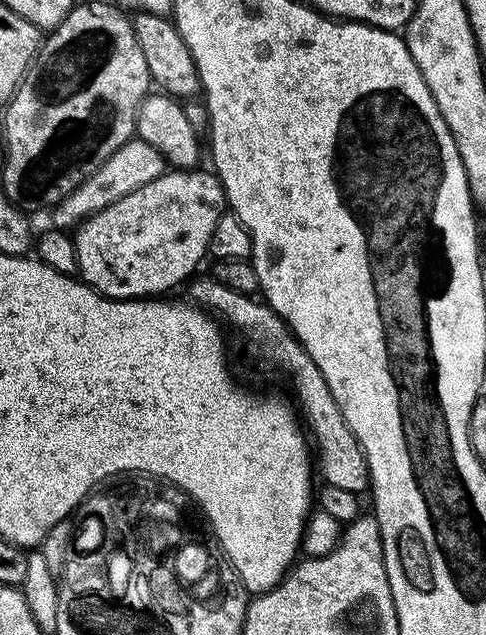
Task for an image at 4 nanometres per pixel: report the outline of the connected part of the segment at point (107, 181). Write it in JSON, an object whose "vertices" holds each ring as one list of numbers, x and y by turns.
{"vertices":[[132,139,123,144,120,149,113,151,107,162,93,175,89,175,65,199,50,210,50,224,64,231,74,230,83,224,88,217,109,207,109,203,117,203,117,199,125,199,129,191,137,191,137,187,145,187,145,183,153,183,168,168,167,160,149,143]]}

